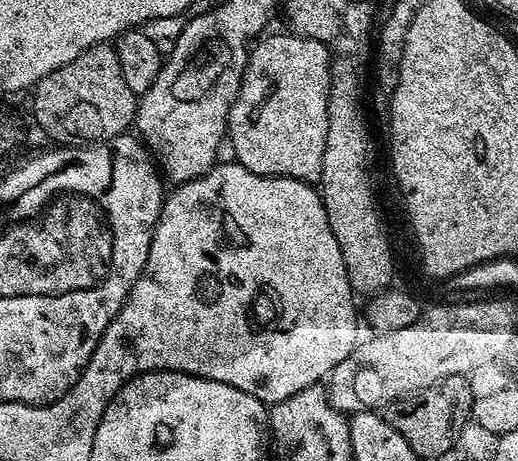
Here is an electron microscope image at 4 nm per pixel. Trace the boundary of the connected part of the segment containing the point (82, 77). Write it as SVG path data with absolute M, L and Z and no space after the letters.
M108 43L86 49L74 57L74 61L62 65L62 69L46 73L46 77L36 83L31 95L32 115L37 125L60 145L73 141L100 145L125 134L136 122L138 97L126 86L118 66L118 53L115 46Z

